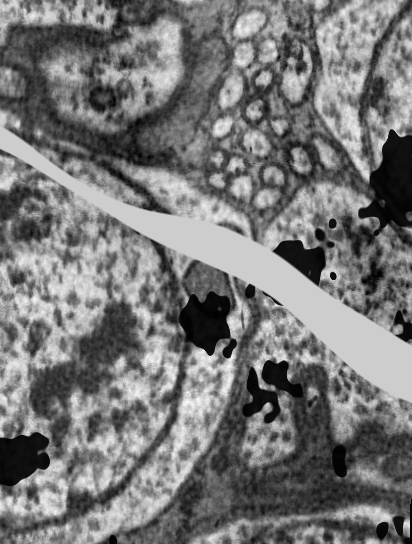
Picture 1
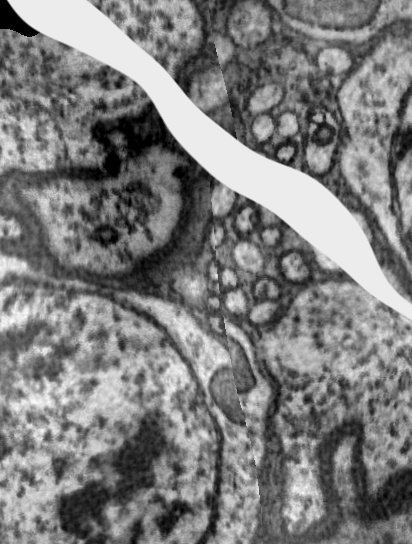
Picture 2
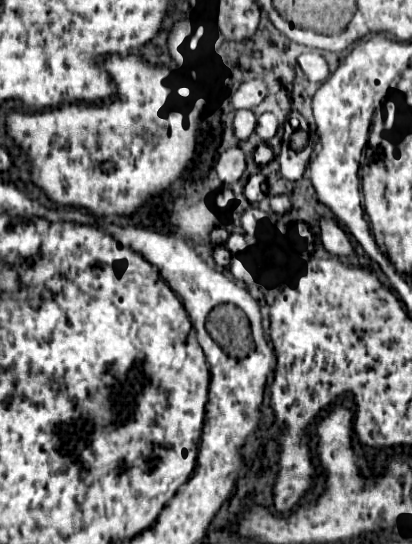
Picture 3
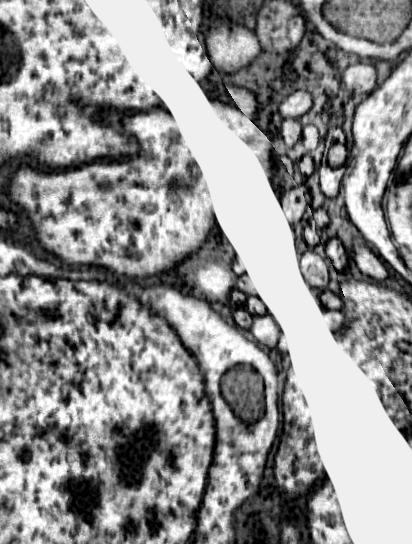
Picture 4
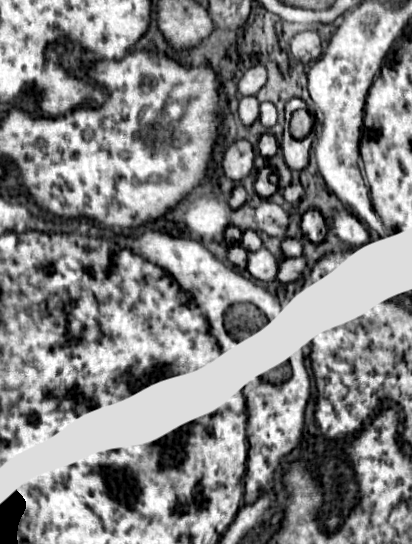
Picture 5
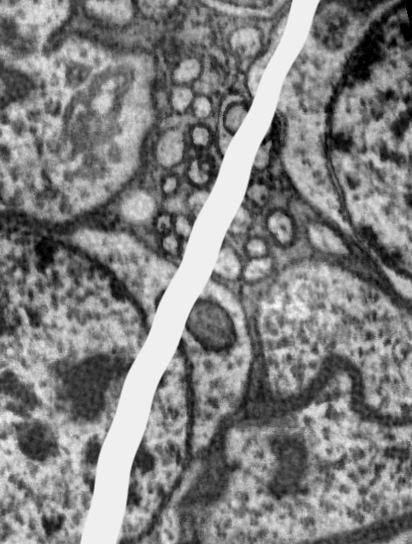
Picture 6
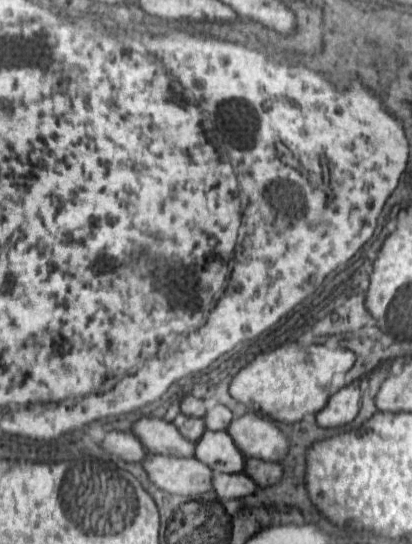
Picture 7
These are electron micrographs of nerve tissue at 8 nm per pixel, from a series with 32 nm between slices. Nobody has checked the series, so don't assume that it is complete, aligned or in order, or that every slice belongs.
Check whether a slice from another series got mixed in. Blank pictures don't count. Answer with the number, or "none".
7

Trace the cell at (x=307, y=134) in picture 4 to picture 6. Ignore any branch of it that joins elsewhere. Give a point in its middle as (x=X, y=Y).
(x=201, y=108)

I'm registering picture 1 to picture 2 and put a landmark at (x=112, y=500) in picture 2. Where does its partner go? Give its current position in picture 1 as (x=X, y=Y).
(x=76, y=387)

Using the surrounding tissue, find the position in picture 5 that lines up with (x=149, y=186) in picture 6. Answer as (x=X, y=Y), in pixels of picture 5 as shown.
(x=219, y=198)

